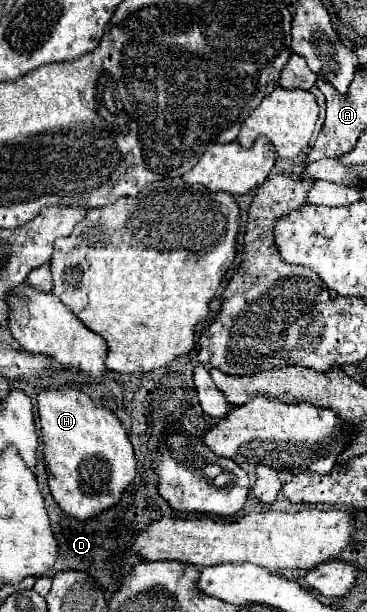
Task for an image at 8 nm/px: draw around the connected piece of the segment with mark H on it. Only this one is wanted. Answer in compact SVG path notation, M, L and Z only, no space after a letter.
M71 387L41 391L37 409L49 489L59 507L67 515L85 521L119 503L121 493L135 477L135 455L117 415Z

